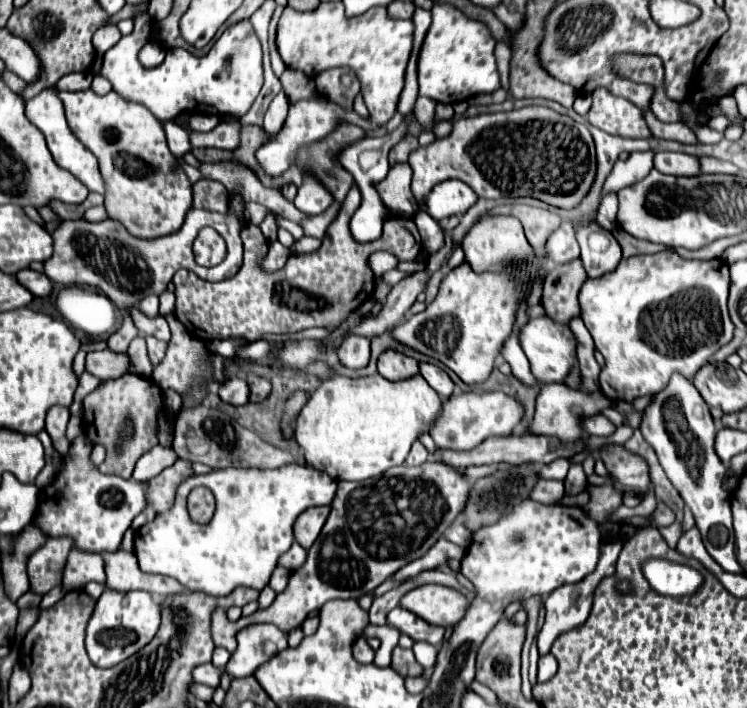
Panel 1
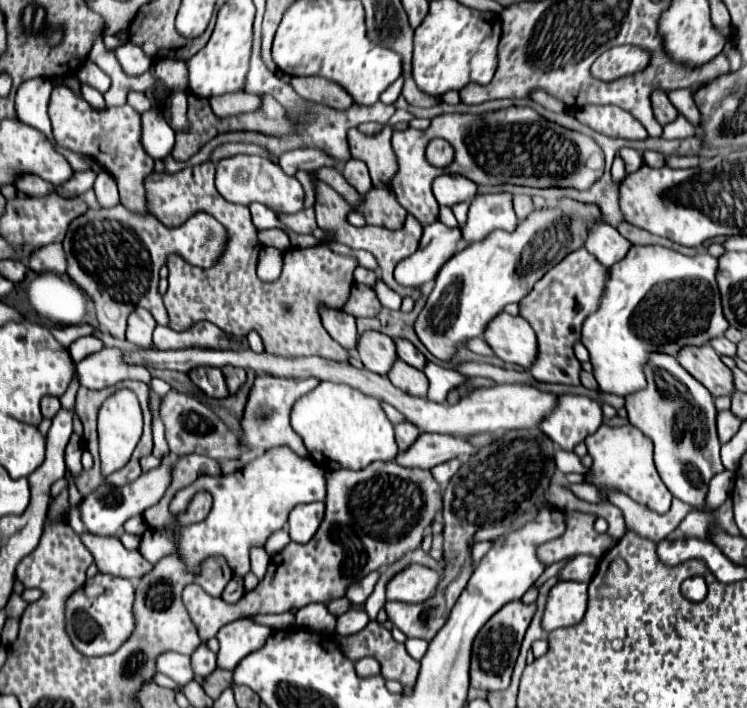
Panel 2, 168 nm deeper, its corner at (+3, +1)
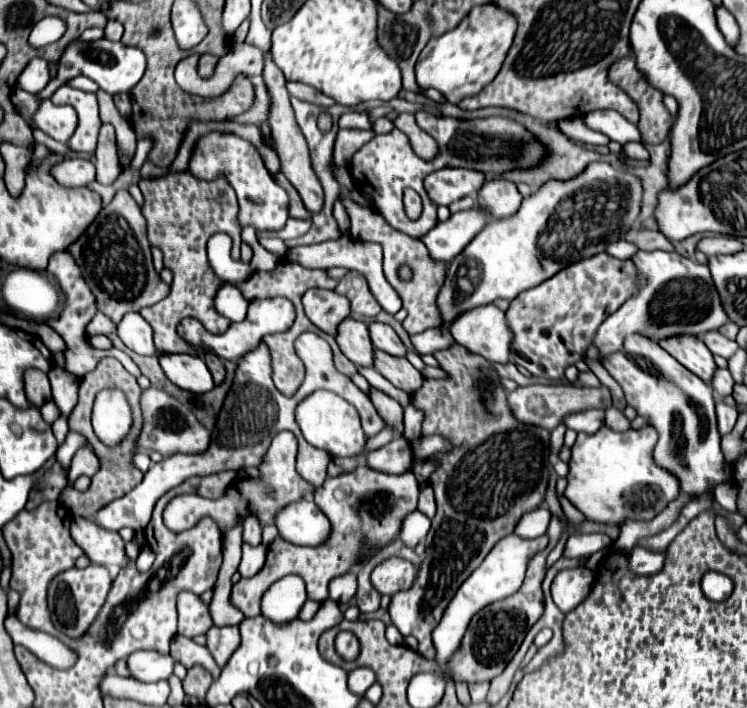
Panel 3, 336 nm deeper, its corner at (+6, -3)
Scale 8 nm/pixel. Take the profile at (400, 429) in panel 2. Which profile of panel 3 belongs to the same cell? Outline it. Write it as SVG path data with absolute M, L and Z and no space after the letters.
M370 387L368 397L374 403L374 407L380 413L380 417L384 417L386 425L394 425L396 435L402 435L404 425L402 425L402 407L400 407L400 403L394 401L392 397L388 397L386 393L382 393L380 389L374 389L374 387Z

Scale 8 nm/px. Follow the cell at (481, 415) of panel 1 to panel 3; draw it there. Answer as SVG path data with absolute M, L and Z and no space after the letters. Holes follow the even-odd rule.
M528 385L528 387L518 387L516 391L508 393L508 403L518 421L532 423L532 425L552 431L556 425L562 423L564 417L576 411L612 407L612 395L610 395L610 389L604 385L596 389L584 389L584 387L574 387L574 385ZM600 399L602 399L602 405L600 405Z

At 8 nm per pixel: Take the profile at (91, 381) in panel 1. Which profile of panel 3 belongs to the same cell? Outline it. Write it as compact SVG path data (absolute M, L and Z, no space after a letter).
M68 251L54 253L54 255L50 257L50 263L48 263L48 269L46 269L46 271L56 277L56 281L58 281L58 285L60 285L62 293L66 295L66 303L64 303L64 309L62 309L60 317L46 321L46 323L64 339L64 345L66 345L66 349L64 349L66 369L68 369L72 375L84 377L86 373L90 373L90 371L98 365L100 359L104 359L104 357L116 357L116 359L126 367L126 371L128 371L130 375L140 377L140 369L136 367L136 363L123 351L114 347L109 350L96 349L96 347L92 347L92 345L88 343L86 325L92 321L92 317L96 315L98 309L96 309L96 297L94 297L94 293L90 291L90 287L86 285L84 277L82 277L82 271L80 271L80 267L76 265L74 257L72 257Z

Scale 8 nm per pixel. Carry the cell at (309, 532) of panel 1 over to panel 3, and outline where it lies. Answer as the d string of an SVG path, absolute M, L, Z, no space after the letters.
M300 499L280 509L274 525L286 541L296 545L316 547L330 537L330 521L312 499Z

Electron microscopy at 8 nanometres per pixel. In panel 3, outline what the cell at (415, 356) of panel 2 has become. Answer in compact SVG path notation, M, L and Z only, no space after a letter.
M372 321L368 325L368 331L370 331L370 339L372 339L372 345L390 353L390 355L396 355L396 357L404 357L406 355L406 349L400 341L400 337L396 335L396 331L386 325L386 323L378 323L378 321Z

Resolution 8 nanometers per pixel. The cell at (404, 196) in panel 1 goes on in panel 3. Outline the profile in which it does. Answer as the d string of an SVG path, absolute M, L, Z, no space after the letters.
M340 129L334 143L334 163L344 165L352 159L352 153L360 149L360 145L368 143L374 137L372 131L356 131L356 129Z

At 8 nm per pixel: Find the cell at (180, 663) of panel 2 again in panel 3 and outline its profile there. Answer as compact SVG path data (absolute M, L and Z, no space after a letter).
M134 651L126 659L130 675L140 681L160 681L168 679L174 667L174 659L170 655L160 655L152 651Z

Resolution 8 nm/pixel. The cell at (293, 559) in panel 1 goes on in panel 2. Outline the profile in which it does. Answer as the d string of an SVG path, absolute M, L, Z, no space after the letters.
M281 529L279 533L273 533L271 537L269 537L269 541L267 541L267 545L265 545L265 551L267 551L267 555L277 555L281 549L285 549L287 545L291 543L291 539L289 539L289 533L285 531L285 529Z

